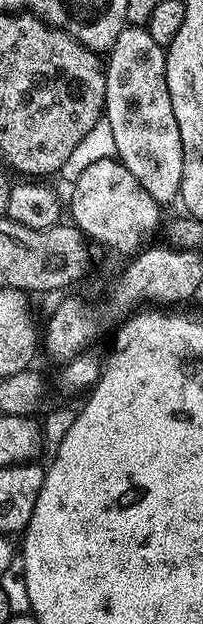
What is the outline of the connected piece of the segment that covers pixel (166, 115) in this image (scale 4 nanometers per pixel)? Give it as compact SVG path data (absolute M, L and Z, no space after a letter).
M128 25L124 27L121 37L111 46L105 59L107 84L105 85L105 118L109 121L109 129L113 133L113 145L120 163L141 181L141 189L149 193L161 205L178 196L181 189L181 165L183 150L181 149L181 133L177 129L177 117L173 117L173 101L169 97L167 84L167 52L153 37L149 37L146 26Z

